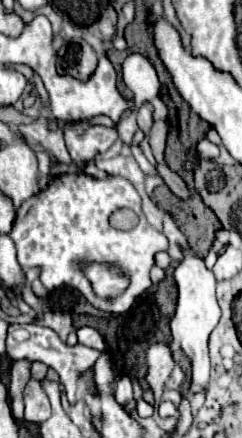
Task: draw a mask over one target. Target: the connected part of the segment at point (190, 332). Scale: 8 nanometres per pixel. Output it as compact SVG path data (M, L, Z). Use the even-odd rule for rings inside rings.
M192 250L184 252L184 260L174 270L178 284L178 306L170 322L172 342L176 342L184 354L192 360L192 388L202 390L208 384L210 376L210 358L208 358L208 338L220 320L220 306L216 302L216 280L214 274L204 266L204 260L198 258Z

